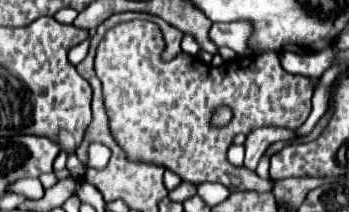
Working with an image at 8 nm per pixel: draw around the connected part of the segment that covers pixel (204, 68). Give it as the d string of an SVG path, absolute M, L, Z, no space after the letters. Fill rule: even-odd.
M132 20L114 26L112 30L106 32L98 46L96 76L102 82L104 106L110 120L108 126L118 146L126 152L126 158L132 162L166 166L166 170L178 174L184 182L190 182L194 186L202 182L218 182L226 186L230 192L238 190L270 192L274 188L274 180L270 178L264 180L255 171L246 168L234 168L226 160L226 152L236 134L250 134L254 128L262 126L280 126L288 130L300 128L312 110L312 92L314 92L312 80L306 76L286 74L276 52L236 58L232 62L224 62L220 68L214 68L188 54L178 54L172 62L162 62L160 60L162 50L164 50L162 32L154 22L148 20ZM220 106L230 108L234 114L230 124L216 128L212 124L212 114Z

